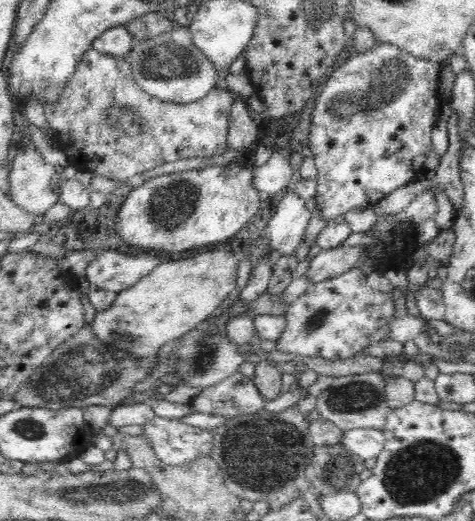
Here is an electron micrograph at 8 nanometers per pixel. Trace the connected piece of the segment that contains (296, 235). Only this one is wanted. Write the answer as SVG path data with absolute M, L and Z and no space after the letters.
M294 191L287 192L266 229L270 236L270 247L277 249L282 255L295 253L304 239L311 212L305 207L303 197L299 197Z

